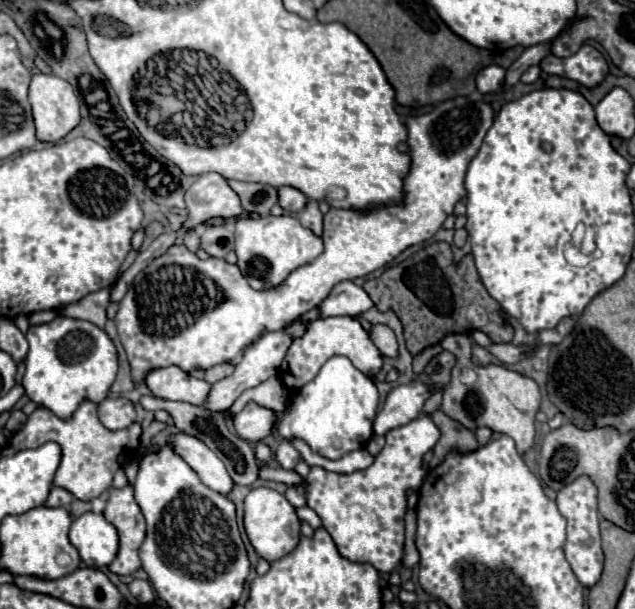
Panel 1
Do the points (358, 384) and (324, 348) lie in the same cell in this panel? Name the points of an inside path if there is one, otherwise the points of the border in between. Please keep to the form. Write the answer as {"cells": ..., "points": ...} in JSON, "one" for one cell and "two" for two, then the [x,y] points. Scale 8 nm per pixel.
{"cells":"two","points":[[304,384],[311,381],[318,374],[322,365],[330,357],[335,356],[347,357],[358,371],[362,371],[364,375],[374,379]]}

